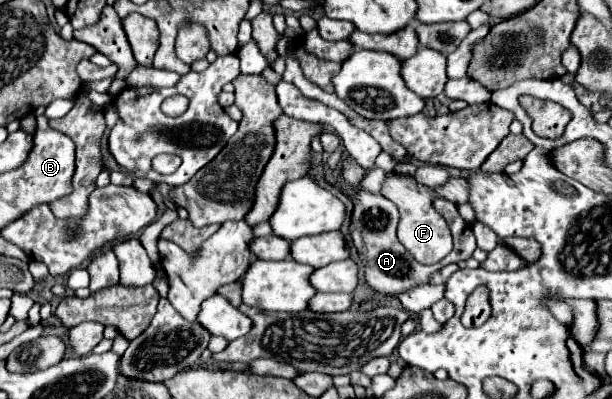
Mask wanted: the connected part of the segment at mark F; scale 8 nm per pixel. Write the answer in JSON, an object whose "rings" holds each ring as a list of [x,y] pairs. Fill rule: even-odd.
{"rings":[[[393,174],[385,180],[383,184],[383,196],[387,196],[391,202],[397,204],[399,212],[401,212],[401,222],[399,222],[399,230],[397,230],[397,236],[399,236],[399,242],[409,250],[409,254],[413,258],[417,258],[421,264],[433,264],[433,262],[439,262],[441,258],[445,258],[451,248],[453,248],[453,242],[451,242],[451,232],[449,232],[449,226],[447,222],[433,210],[433,200],[435,196],[441,196],[441,198],[449,198],[451,202],[455,204],[461,204],[461,202],[467,202],[467,178],[449,178],[445,186],[439,186],[439,188],[429,188],[429,186],[423,186],[419,184],[415,178],[411,176],[401,176],[401,174]]]}

